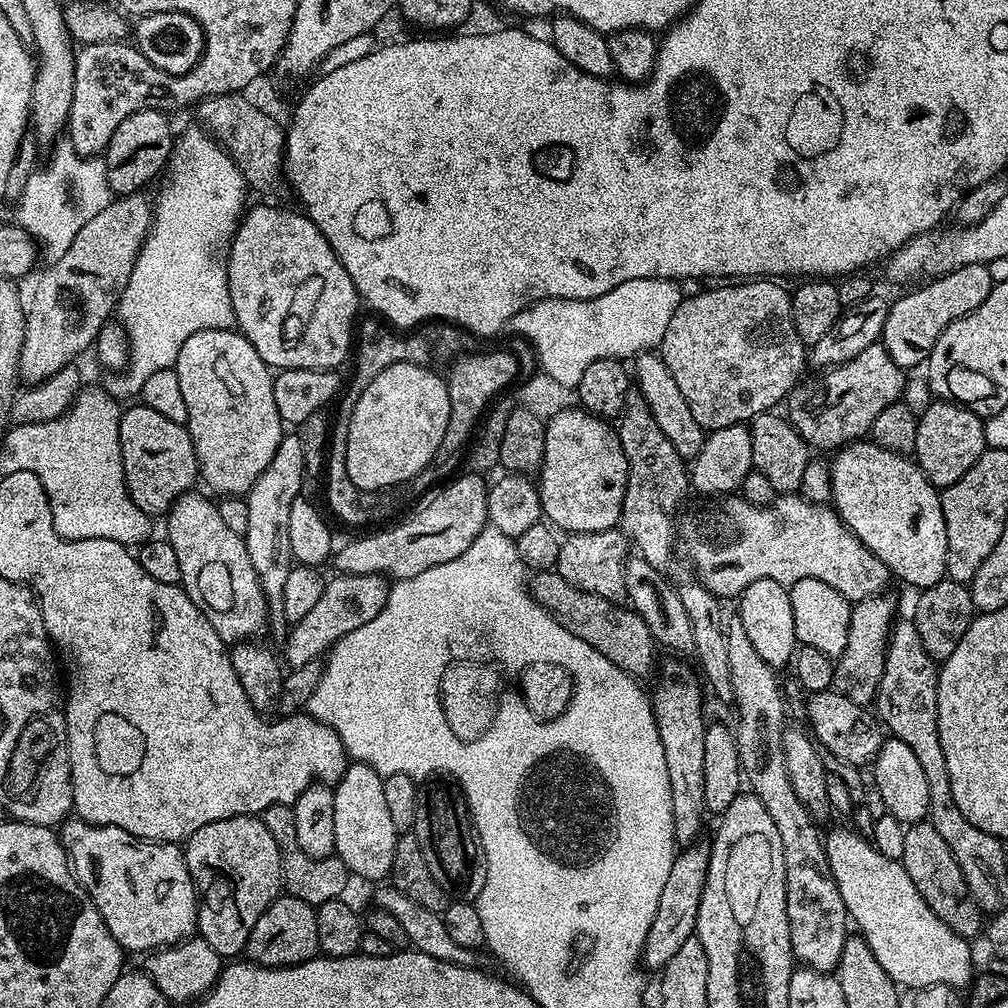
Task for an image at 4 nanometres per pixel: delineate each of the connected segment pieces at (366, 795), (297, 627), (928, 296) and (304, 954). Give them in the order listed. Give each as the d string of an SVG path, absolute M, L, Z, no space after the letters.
M349 763L344 771L344 777L334 786L334 842L335 855L346 865L353 877L361 876L364 880L380 880L389 875L394 862L396 837L398 835L394 821L390 818L386 807L386 798L382 794L384 777L380 776L368 764Z
M336 574L333 577L325 583L318 603L288 629L288 638L282 644L282 656L287 663L289 660L292 668L306 666L306 662L311 660L320 660L332 645L350 634L350 630L366 626L366 622L370 622L370 618L376 617L382 606L386 606L390 584L385 577L362 574Z
M967 264L927 281L925 288L916 288L905 296L894 299L888 306L888 317L882 343L898 367L911 370L927 361L936 339L958 318L978 310L990 294L994 277L987 264Z
M281 894L264 911L262 918L254 922L246 956L251 963L261 964L264 968L289 968L292 964L301 964L313 959L319 952L316 908L293 896Z

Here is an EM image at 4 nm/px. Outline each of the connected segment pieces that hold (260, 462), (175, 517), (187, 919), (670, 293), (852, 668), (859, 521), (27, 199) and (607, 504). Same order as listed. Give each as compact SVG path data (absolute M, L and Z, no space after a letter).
M203 328L198 334L190 334L182 342L182 350L178 350L174 367L186 401L186 427L194 442L199 479L221 492L221 497L243 497L254 486L258 474L270 466L270 458L274 458L286 434L278 406L274 406L273 369L240 331L230 328Z
M193 490L179 496L166 514L166 539L178 557L180 584L225 642L251 641L269 627L268 603L254 574L244 537L234 534L222 522L215 501L210 502L198 492Z
M79 818L65 820L59 825L58 835L60 843L68 851L72 871L76 873L78 882L90 894L94 906L98 906L98 914L102 914L106 930L114 934L125 953L152 954L169 944L189 939L197 931L196 888L192 885L179 843L143 840L118 826L88 824Z
M634 278L630 282L622 282L622 286L614 286L606 294L589 300L567 300L566 298L550 298L539 300L523 308L514 318L510 318L507 331L517 332L525 336L532 343L536 356L540 359L539 367L546 375L562 386L575 389L578 382L582 382L582 374L590 362L599 360L627 361L635 358L641 352L650 352L659 349L664 340L666 326L670 326L670 318L674 318L674 310L678 310L682 299L681 285L674 280L659 280L658 278Z
M888 594L871 596L865 600L857 600L852 604L850 618L850 634L846 638L846 650L835 657L834 678L832 688L842 693L850 702L868 706L876 699L876 687L882 680L884 659L888 649L888 633L897 619L896 604Z
M871 439L855 441L851 444L844 445L835 453L836 457L831 457L830 467L832 470L832 499L831 507L835 508L836 513L840 516L840 520L845 524L851 532L866 545L872 553L876 555L881 562L887 566L889 573L893 577L896 576L900 580L905 580L908 584L913 584L916 590L923 590L934 586L939 580L945 579L946 576L946 554L948 547L946 546L946 522L942 514L942 506L940 505L940 492L926 478L926 474L921 470L915 459L909 458L907 455L891 452L882 446L872 443Z
M67 138L61 139L49 152L52 153L48 156L48 165L37 167L30 178L26 178L26 190L22 190L14 202L14 220L39 247L40 244L44 247L47 259L54 261L70 250L74 234L78 234L98 210L106 210L114 193L100 156L79 156Z
M579 406L564 408L547 421L544 463L538 473L540 510L547 523L561 533L601 532L619 525L628 463L617 429L608 424L607 419L593 416Z

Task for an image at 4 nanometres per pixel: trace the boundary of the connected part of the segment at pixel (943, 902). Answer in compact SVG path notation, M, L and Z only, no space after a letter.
M927 822L909 824L905 827L904 833L906 843L900 863L904 865L906 874L910 874L910 882L918 886L918 894L926 898L926 906L930 906L930 910L938 914L938 918L942 918L942 922L946 922L946 926L950 926L954 934L965 938L973 938L972 936L978 935L979 932L981 935L981 910L968 892L966 878L954 854L950 854L950 846L946 846L946 838L942 838L938 830L934 830L934 826Z

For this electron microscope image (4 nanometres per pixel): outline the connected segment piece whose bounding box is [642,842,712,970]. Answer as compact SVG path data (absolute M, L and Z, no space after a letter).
M697 842L681 847L670 866L666 886L658 897L658 910L654 910L654 922L650 934L646 934L642 964L645 969L663 970L666 962L682 947L682 942L693 939L698 922L698 906L702 902L702 890L706 886L706 874L710 866L711 847Z

